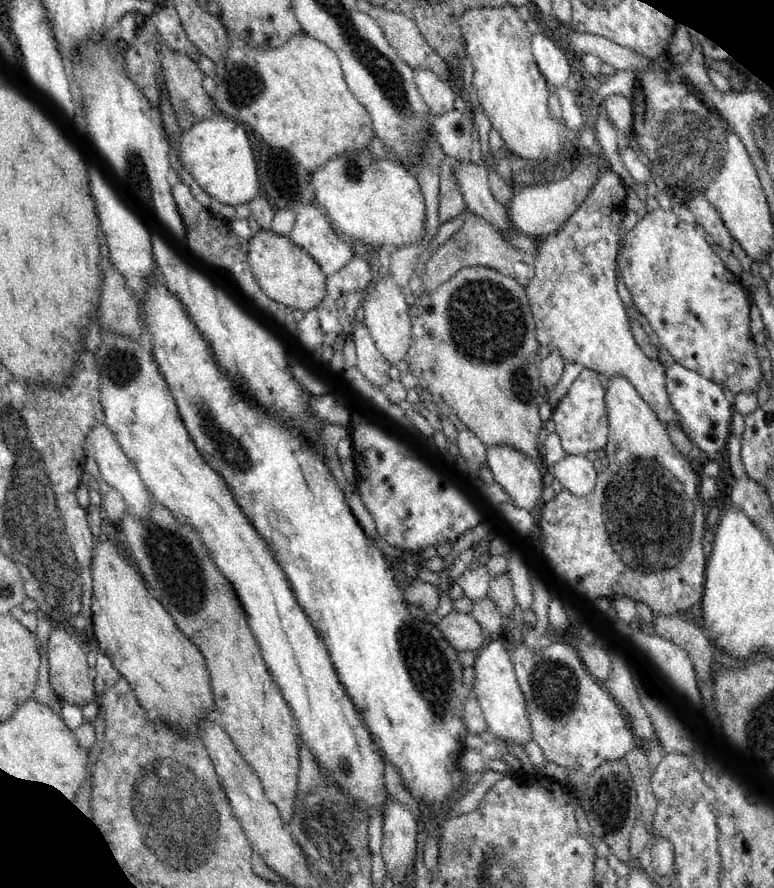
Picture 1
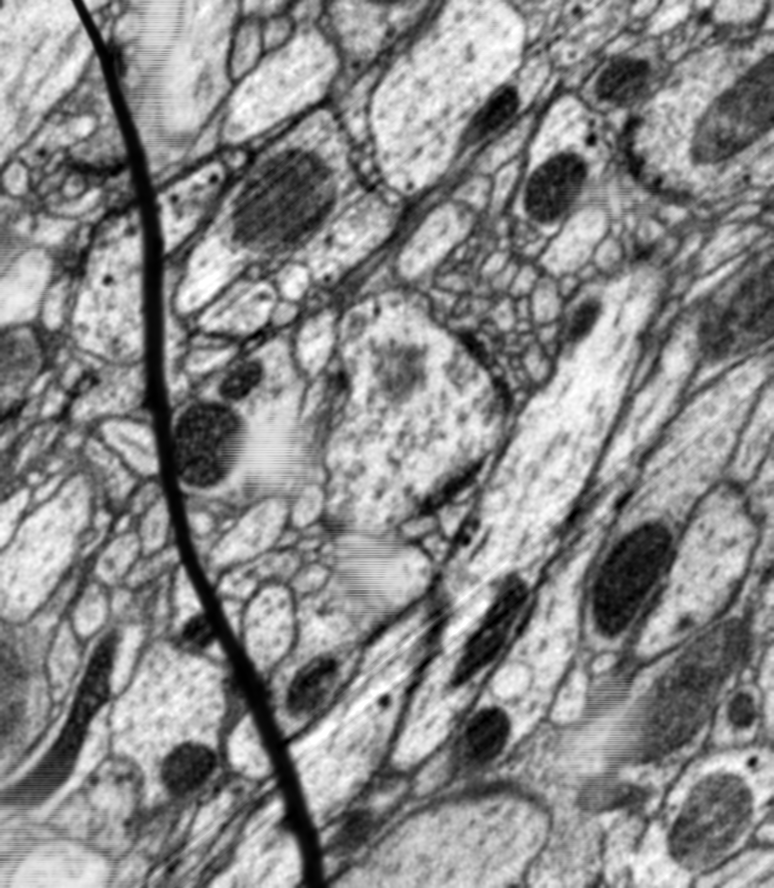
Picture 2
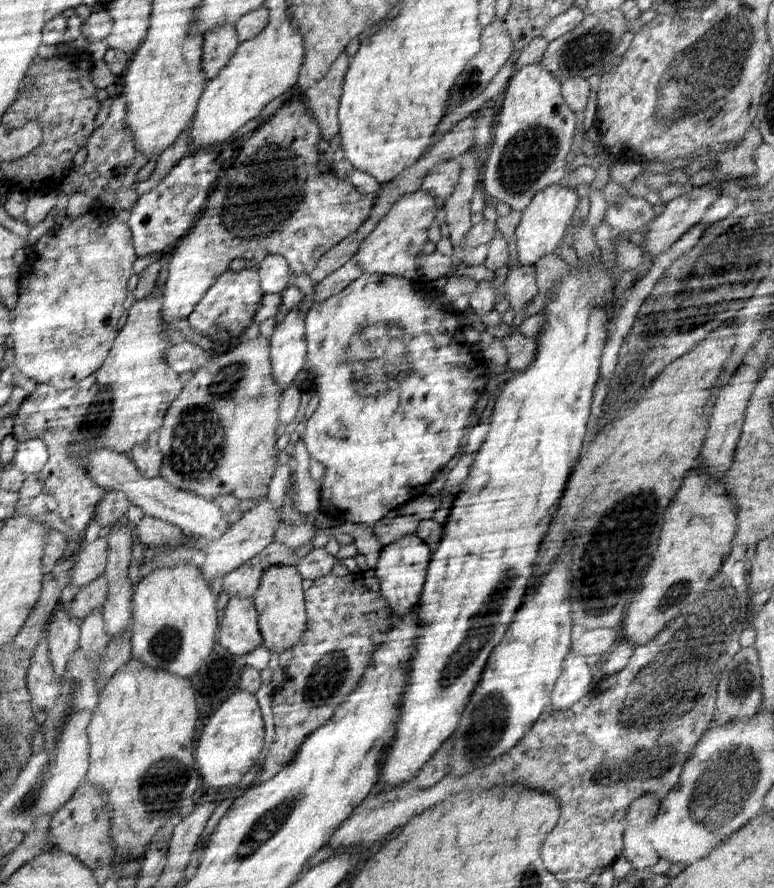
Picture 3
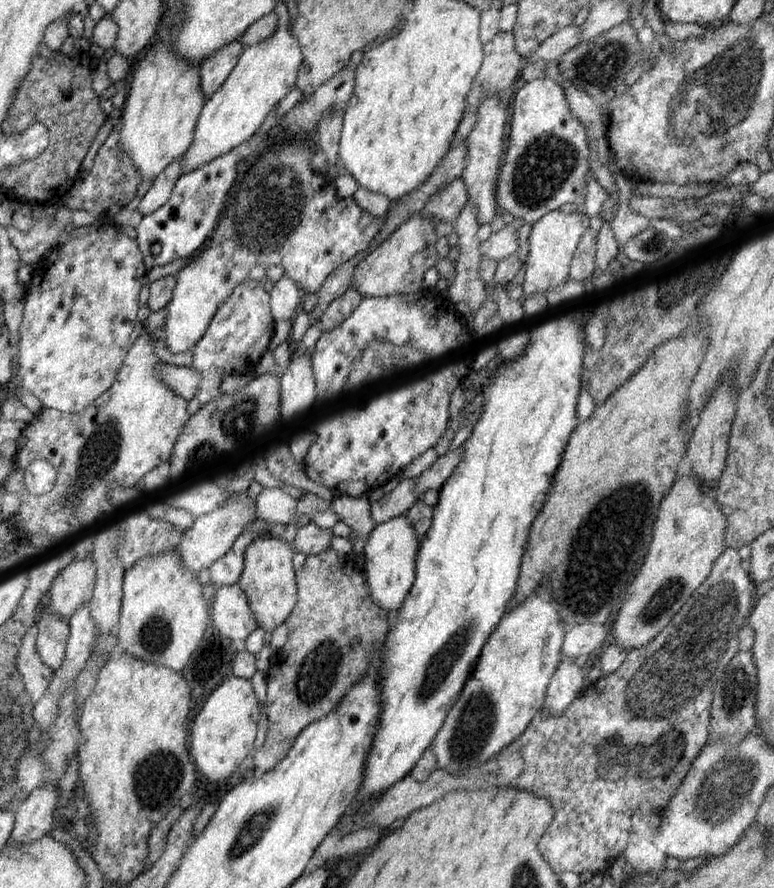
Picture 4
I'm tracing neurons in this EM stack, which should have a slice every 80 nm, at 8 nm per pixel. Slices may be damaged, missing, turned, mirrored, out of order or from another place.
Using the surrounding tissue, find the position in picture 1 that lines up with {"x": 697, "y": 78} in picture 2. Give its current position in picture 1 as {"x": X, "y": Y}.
{"x": 563, "y": 879}

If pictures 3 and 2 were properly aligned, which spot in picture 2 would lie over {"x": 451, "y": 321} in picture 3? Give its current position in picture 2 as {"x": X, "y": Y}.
{"x": 475, "y": 340}

